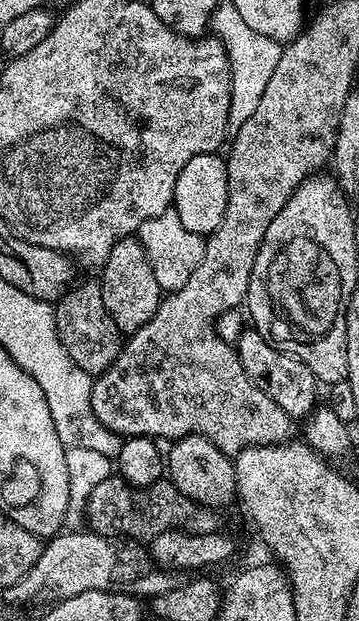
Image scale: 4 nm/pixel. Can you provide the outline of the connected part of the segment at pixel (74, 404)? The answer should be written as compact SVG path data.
M42 336L40 346L26 346L26 362L30 362L30 368L34 368L38 378L38 386L42 386L42 394L46 394L46 403L50 406L50 418L54 418L54 430L58 430L58 438L64 443L65 449L81 448L82 450L94 450L97 454L106 454L109 458L115 457L120 451L122 437L116 432L106 430L98 418L94 418L92 409L92 381L93 377L89 376L86 370L82 370L66 354L66 346L58 336Z

